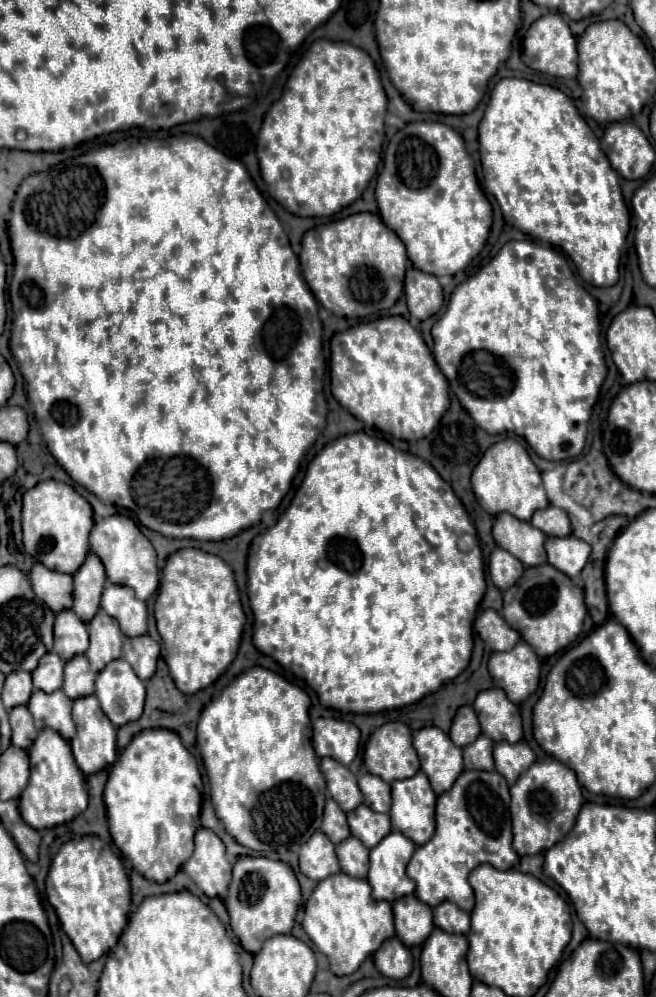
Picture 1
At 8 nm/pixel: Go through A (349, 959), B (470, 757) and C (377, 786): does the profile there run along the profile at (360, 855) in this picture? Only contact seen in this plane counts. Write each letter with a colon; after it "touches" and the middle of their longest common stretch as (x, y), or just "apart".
A: touches (351, 876)
B: apart
C: apart

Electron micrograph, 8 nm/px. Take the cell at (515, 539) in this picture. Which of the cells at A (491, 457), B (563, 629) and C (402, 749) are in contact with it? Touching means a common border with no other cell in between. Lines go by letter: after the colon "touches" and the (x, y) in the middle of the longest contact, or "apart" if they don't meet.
A: touches (513, 515)
B: touches (536, 565)
C: apart

